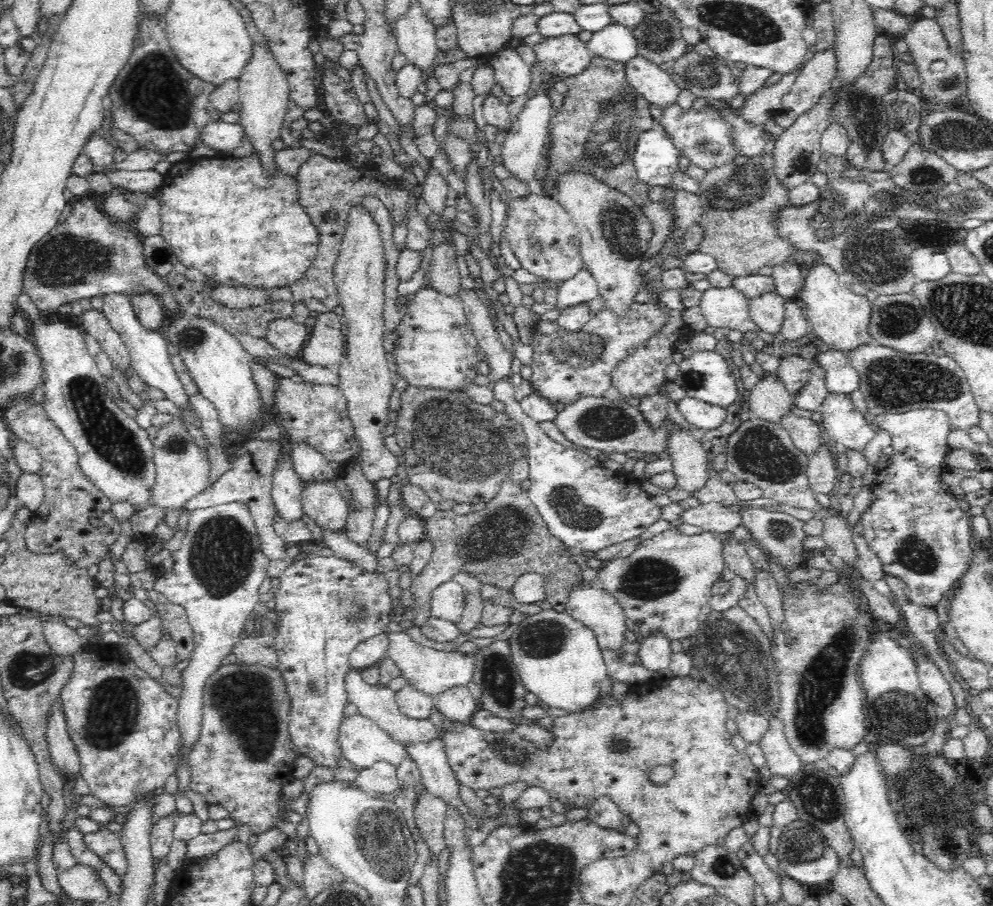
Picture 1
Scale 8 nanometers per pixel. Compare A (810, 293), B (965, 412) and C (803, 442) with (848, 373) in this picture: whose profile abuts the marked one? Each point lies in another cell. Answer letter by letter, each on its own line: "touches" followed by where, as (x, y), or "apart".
A: touches (839, 351)
B: touches (855, 369)
C: apart

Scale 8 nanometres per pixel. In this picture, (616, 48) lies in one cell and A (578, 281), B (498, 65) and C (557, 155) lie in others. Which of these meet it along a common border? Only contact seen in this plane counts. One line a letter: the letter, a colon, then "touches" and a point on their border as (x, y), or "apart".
A: apart
B: apart
C: touches (610, 60)

